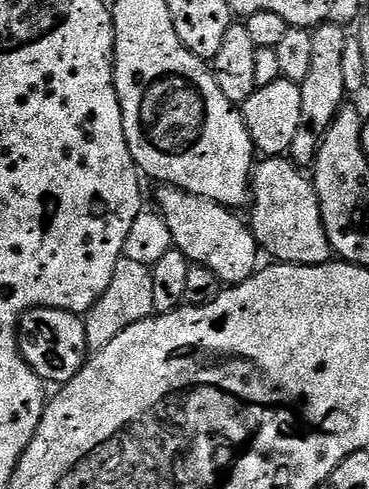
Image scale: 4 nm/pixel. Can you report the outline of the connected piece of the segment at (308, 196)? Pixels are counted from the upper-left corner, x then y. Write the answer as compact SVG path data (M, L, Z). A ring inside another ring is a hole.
M264 158L252 174L252 220L257 244L282 264L326 264L333 259L332 243L324 229L316 185L288 158ZM261 163L261 164L260 164Z

